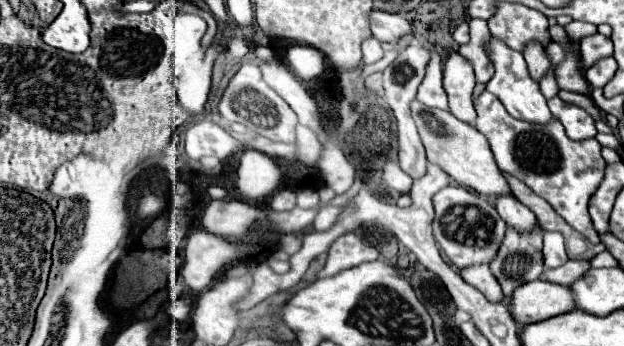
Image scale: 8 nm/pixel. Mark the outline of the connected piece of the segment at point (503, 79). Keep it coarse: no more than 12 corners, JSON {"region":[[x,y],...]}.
{"region":[[491,38],[487,90],[507,112],[549,124],[547,98],[523,54]]}

